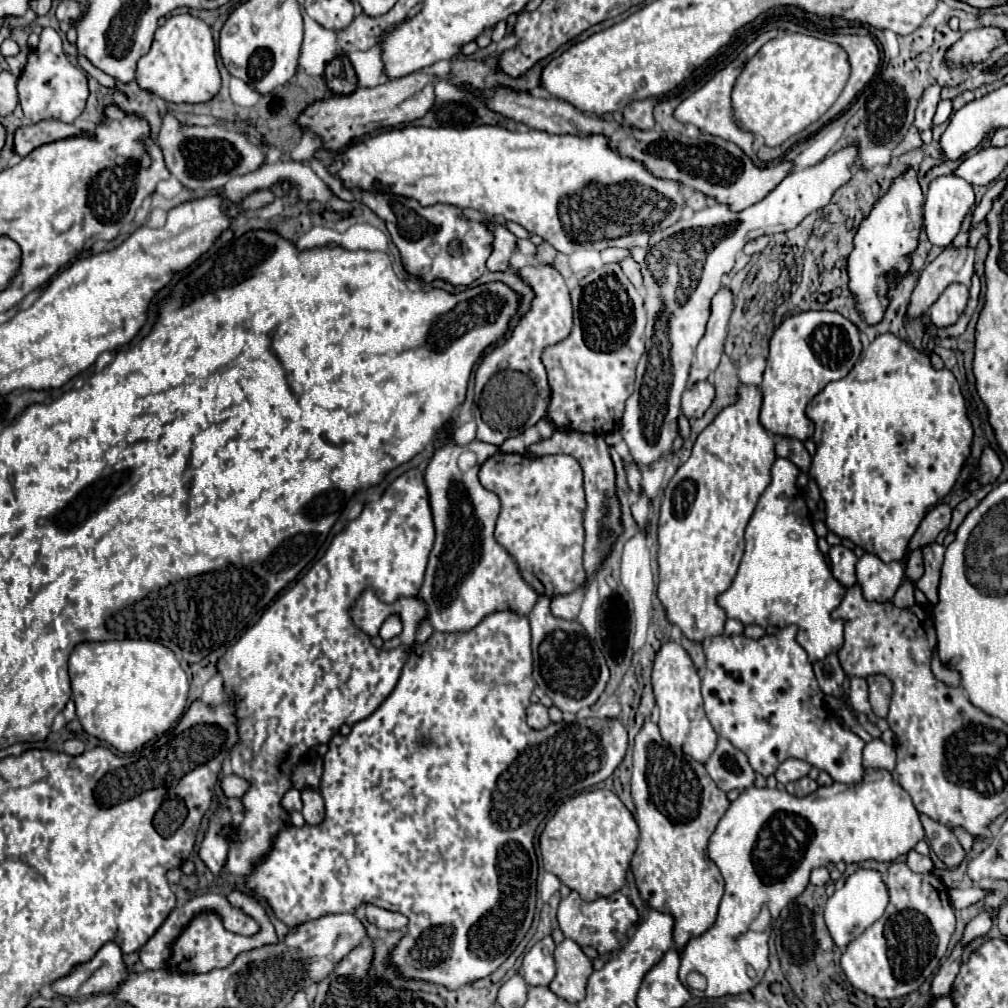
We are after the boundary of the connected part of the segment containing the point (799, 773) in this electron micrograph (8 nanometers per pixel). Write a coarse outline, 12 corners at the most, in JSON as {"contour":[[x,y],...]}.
{"contour":[[787,759],[775,777],[779,783],[799,781],[811,765],[801,759]]}

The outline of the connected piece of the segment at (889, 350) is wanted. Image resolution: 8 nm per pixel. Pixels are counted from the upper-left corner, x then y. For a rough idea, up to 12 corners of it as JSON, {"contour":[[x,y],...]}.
{"contour":[[879,335],[807,405],[827,527],[901,561],[961,475],[959,383]]}

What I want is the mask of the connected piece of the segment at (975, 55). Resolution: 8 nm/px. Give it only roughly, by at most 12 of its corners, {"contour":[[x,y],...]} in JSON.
{"contour":[[997,27],[971,29],[949,51],[951,61],[983,63],[1005,43]]}

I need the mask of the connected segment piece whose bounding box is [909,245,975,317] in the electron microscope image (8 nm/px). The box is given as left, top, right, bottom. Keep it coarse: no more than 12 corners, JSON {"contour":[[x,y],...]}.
{"contour":[[945,247],[911,293],[909,315],[927,313],[951,283],[971,285],[975,249]]}

